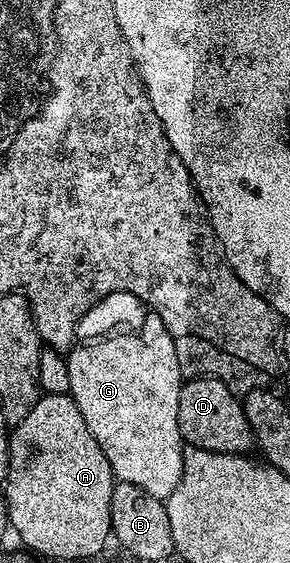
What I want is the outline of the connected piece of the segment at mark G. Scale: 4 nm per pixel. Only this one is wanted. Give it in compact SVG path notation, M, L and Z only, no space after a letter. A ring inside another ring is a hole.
M148 314L144 326L127 336L111 334L106 338L92 339L80 343L66 353L69 370L69 395L75 401L89 434L97 438L97 446L109 458L109 466L116 481L133 486L141 486L145 494L166 498L173 494L183 473L185 441L177 422L177 406L185 378L177 366L175 337L161 322L161 318Z

